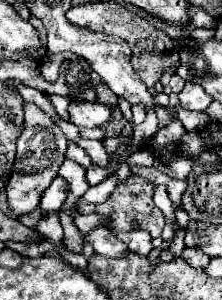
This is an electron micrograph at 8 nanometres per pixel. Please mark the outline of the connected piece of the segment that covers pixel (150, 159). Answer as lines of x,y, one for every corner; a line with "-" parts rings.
145,149
131,155
126,159
125,162
127,164
136,164
136,165
141,165
145,167
151,167
153,166
154,160
155,160
155,157
153,153
150,150

